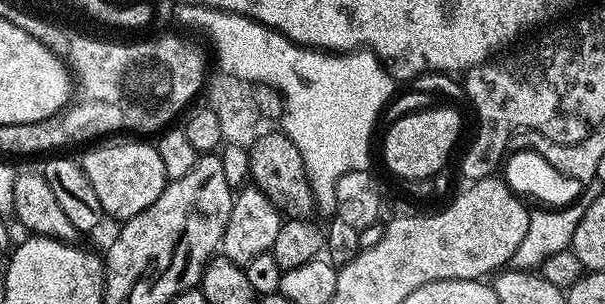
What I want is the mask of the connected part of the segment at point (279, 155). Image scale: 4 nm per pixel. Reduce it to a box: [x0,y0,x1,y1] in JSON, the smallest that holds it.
[249,130,318,221]

